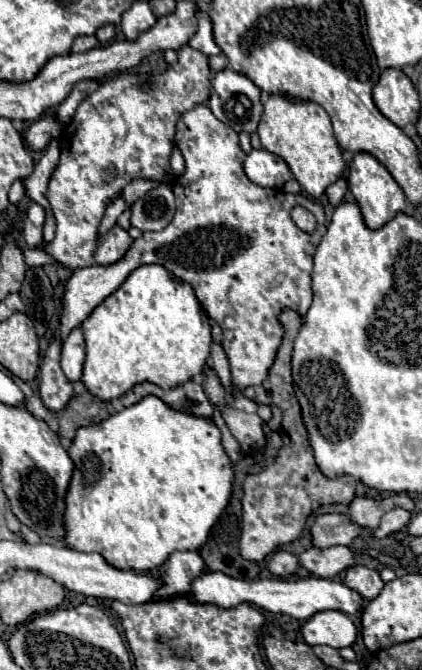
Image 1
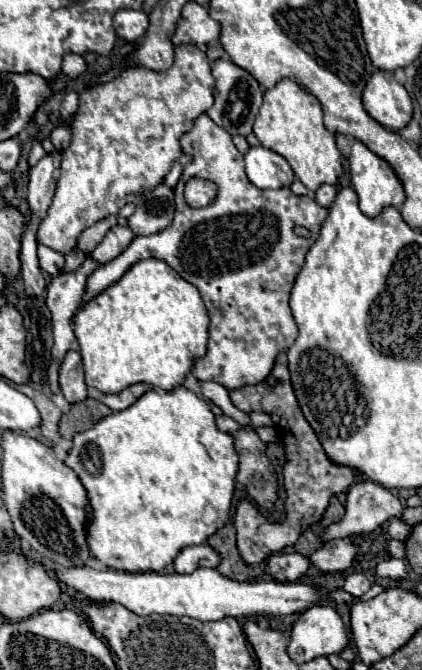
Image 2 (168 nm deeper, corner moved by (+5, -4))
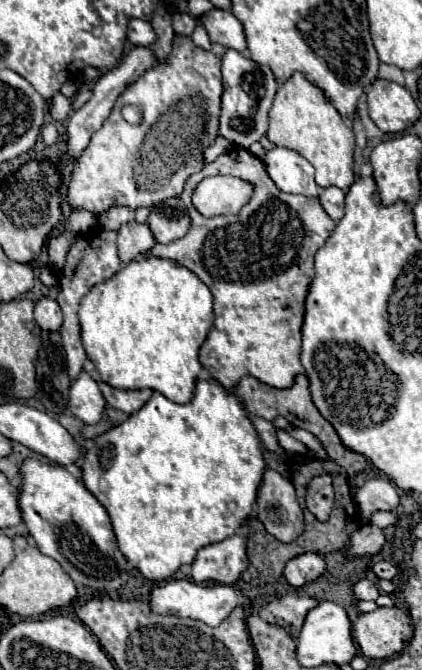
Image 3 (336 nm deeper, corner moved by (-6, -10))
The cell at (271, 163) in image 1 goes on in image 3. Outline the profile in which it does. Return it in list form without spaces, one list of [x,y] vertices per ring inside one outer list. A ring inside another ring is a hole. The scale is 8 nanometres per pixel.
[[[275,146],[267,152],[263,164],[271,180],[279,186],[279,190],[317,198],[319,186],[315,184],[315,168],[295,150]]]

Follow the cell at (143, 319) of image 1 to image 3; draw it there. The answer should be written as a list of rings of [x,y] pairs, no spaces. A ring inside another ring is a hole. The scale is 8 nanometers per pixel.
[[[147,256],[133,260],[109,280],[91,288],[81,300],[79,322],[85,352],[103,382],[121,390],[151,388],[177,404],[187,404],[193,398],[195,382],[201,372],[197,352],[213,326],[213,294],[191,270],[167,258]]]

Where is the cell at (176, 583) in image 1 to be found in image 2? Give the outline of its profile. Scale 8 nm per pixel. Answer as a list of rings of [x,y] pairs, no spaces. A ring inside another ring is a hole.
[[[206,544],[200,546],[188,546],[184,548],[176,560],[174,560],[174,570],[178,574],[192,574],[196,568],[214,568],[218,564],[220,556],[216,556],[216,552],[212,552],[212,548],[208,548]]]

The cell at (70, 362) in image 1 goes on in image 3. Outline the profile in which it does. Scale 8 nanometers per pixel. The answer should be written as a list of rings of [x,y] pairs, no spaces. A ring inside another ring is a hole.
[[[81,372],[79,378],[71,384],[69,390],[69,410],[83,424],[97,424],[105,410],[105,398],[97,386],[97,382]]]

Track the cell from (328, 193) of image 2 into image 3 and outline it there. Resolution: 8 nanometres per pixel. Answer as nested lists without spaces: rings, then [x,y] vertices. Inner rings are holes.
[[[329,186],[323,188],[321,194],[319,194],[319,200],[321,200],[321,206],[325,208],[325,212],[335,220],[339,222],[345,214],[345,192],[335,186]]]

